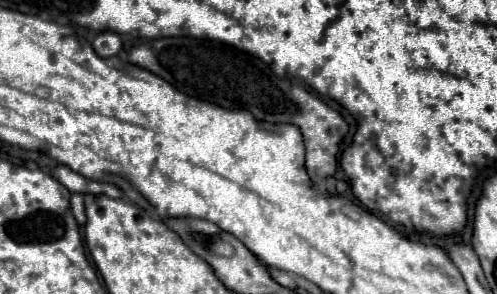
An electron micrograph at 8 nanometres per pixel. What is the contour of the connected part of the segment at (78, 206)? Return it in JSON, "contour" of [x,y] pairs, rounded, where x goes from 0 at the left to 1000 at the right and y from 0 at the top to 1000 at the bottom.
{"contour":[[[143,663],[143,718],[147,718],[147,731],[151,731],[151,745],[155,745],[155,759],[159,765],[167,765],[171,759],[171,704],[167,704],[167,663]]]}

